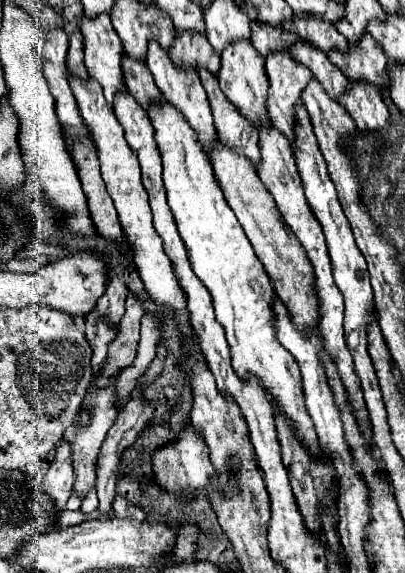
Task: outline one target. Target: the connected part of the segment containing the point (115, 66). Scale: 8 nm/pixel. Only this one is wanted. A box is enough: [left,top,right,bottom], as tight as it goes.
[82,17,124,107]

